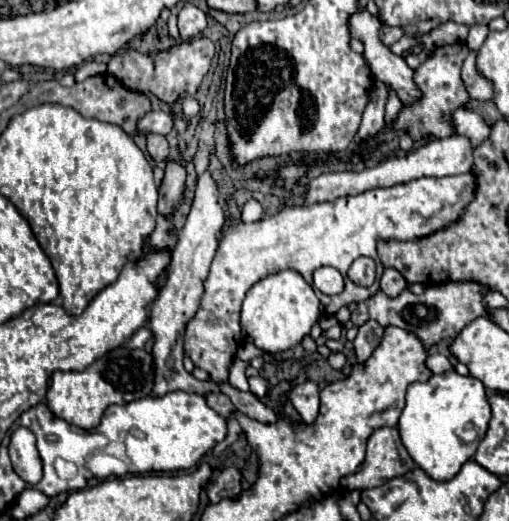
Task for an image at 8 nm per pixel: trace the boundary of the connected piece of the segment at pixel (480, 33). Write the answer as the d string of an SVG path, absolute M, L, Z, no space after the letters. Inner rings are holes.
M472 26L472 28L470 28L470 34L468 34L468 38L466 38L466 44L468 44L472 50L478 50L478 48L484 44L488 32L490 32L488 26Z

